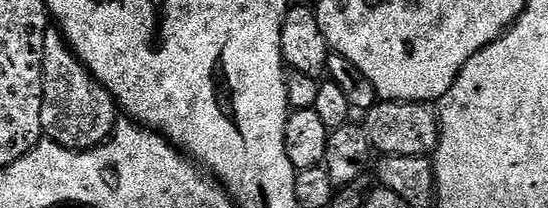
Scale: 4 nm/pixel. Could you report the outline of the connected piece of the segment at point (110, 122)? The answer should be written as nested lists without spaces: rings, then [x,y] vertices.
[[[60,32],[46,33],[43,43],[42,134],[68,149],[93,149],[112,137],[118,120],[117,102],[107,87],[103,87],[103,83],[77,57],[69,41]]]

